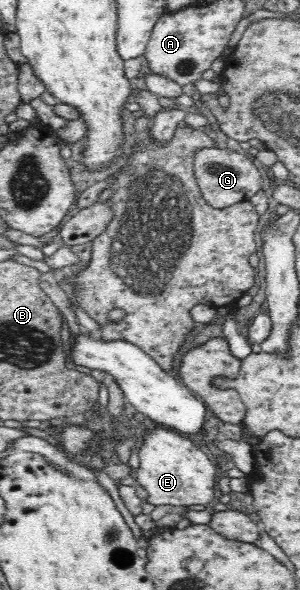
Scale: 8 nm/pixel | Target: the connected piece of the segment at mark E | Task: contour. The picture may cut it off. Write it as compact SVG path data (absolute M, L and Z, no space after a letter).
M160 424L153 425L145 430L145 436L140 440L138 448L139 467L133 474L136 484L145 488L147 499L145 502L156 506L193 506L195 504L207 505L213 500L215 484L215 465L209 461L207 454L199 449L192 436L175 432Z

